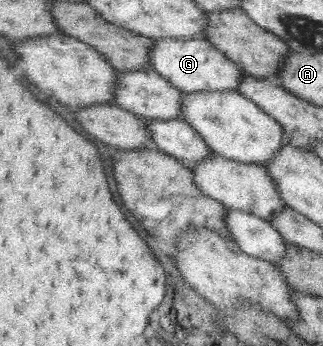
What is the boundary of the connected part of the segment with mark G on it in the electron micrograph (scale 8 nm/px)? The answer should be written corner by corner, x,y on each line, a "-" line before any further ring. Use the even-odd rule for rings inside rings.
153,38
156,45
151,51
151,69
168,78
173,86
185,93
204,90
233,90
245,76
240,67
228,59
217,47
205,39
185,40
173,38

